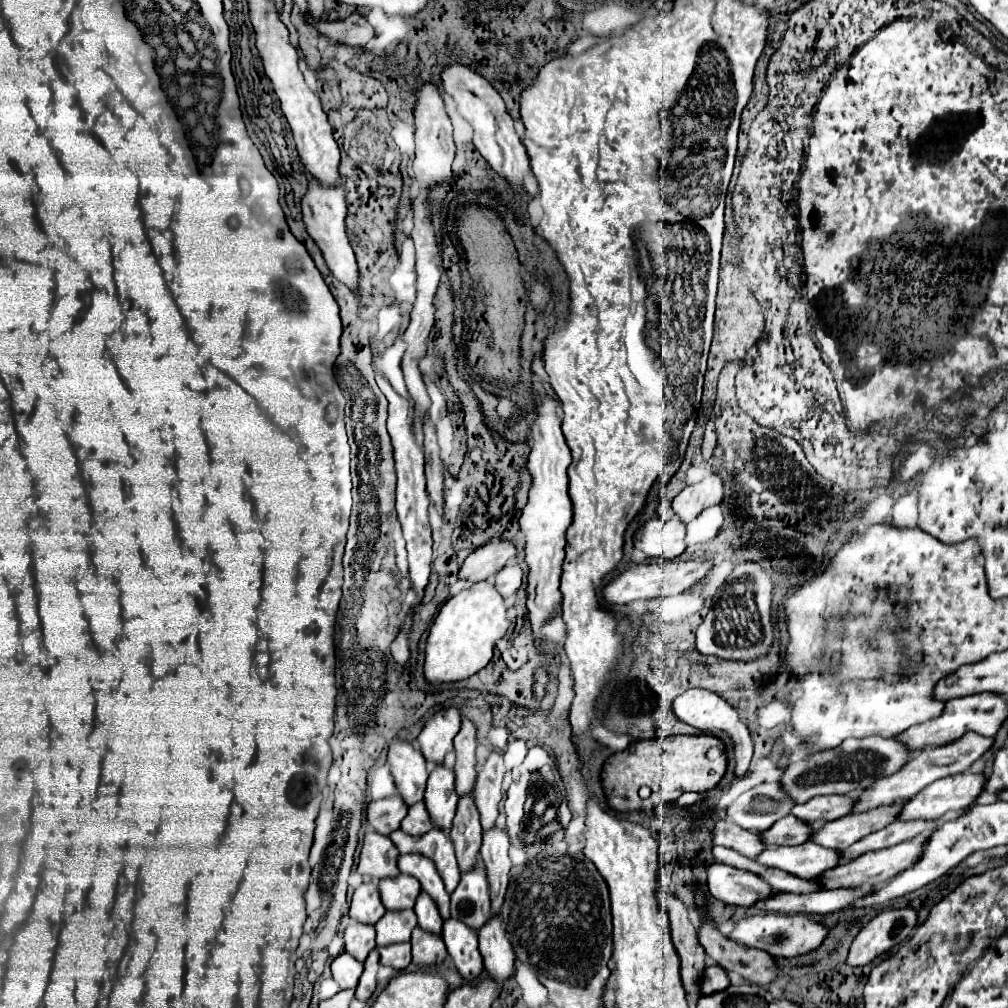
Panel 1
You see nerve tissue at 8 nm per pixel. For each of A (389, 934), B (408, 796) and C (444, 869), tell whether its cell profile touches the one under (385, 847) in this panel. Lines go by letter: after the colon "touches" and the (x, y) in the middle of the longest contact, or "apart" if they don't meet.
A: apart
B: apart
C: touches (395, 845)

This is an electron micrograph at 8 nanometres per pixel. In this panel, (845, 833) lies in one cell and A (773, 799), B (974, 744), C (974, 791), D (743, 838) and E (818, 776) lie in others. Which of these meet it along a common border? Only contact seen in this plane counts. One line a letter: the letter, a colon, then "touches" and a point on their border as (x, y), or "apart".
A: apart
B: touches (876, 807)
C: touches (900, 811)
D: apart
E: apart

